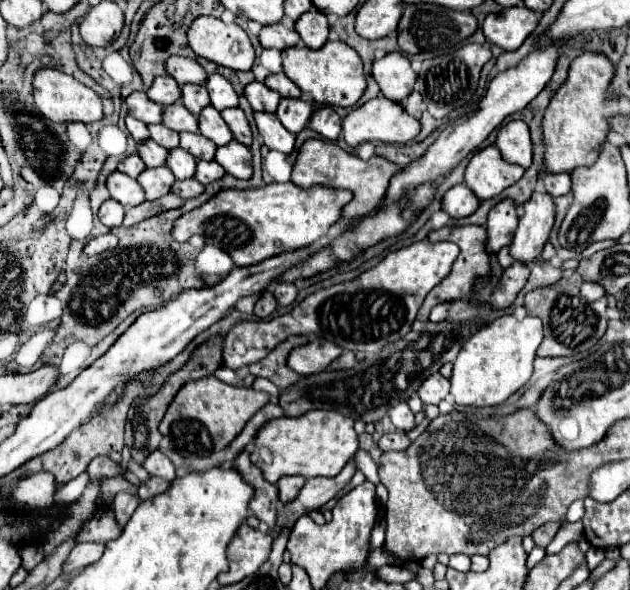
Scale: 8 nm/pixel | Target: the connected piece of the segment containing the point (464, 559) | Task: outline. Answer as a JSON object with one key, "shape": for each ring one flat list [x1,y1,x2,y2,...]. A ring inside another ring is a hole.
{"shape":[[451,555,451,557,449,557,449,567,459,569,459,571,469,571,471,559,469,559,467,555]]}

